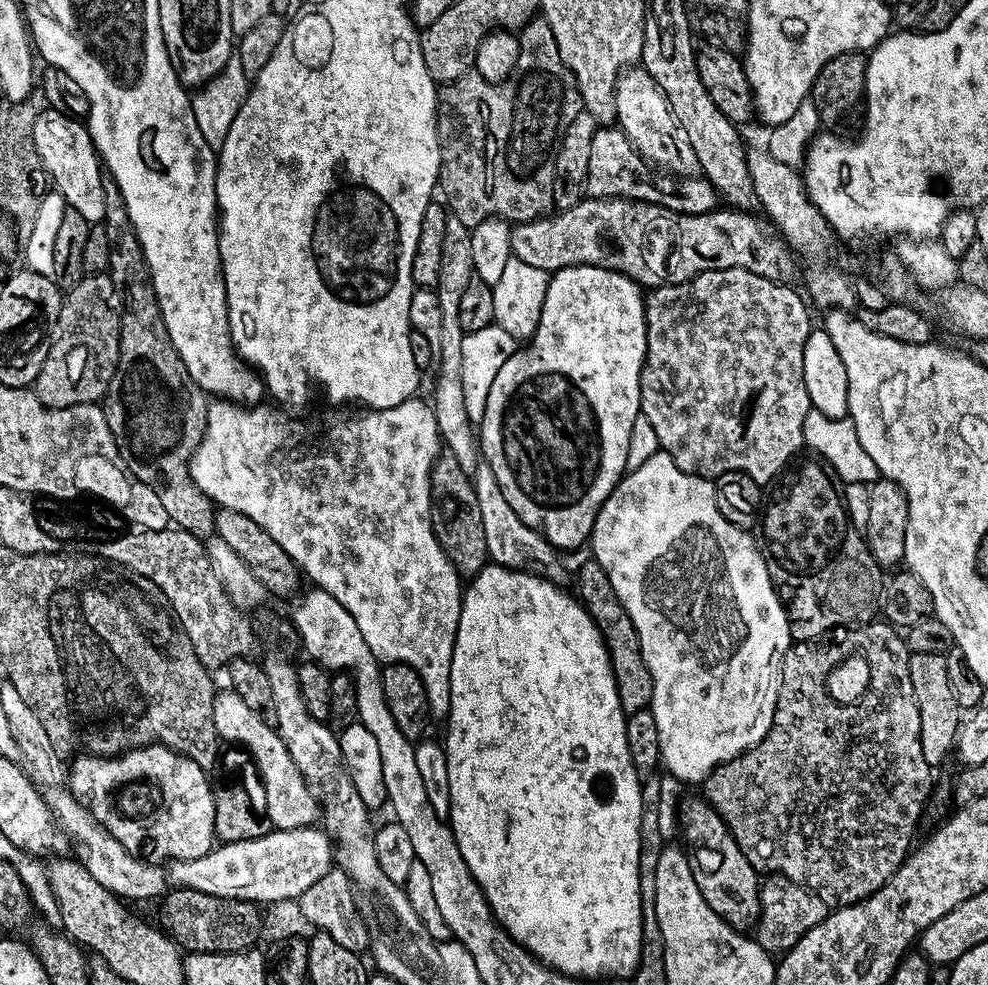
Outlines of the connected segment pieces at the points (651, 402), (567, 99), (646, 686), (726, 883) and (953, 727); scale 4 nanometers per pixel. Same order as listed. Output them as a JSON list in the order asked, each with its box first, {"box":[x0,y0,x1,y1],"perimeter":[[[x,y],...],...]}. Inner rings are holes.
[{"box":[640,268,814,486],"perimeter":[[[745,268],[710,270],[681,284],[653,287],[647,293],[644,313],[648,327],[646,330],[648,345],[644,369],[640,375],[640,410],[643,416],[650,418],[650,426],[654,426],[654,434],[658,434],[661,449],[670,454],[672,461],[681,470],[709,478],[721,476],[723,472],[745,472],[750,478],[754,478],[754,482],[764,486],[775,481],[789,461],[799,453],[796,451],[805,447],[804,423],[812,403],[806,394],[806,382],[802,374],[802,350],[806,350],[806,338],[814,331],[814,324],[808,321],[809,305],[801,293],[800,296],[787,283],[762,278]]]},{"box":[436,18,582,229],"perimeter":[[[542,18],[534,24],[536,28],[536,76],[524,76],[515,84],[515,79],[509,78],[502,84],[491,84],[482,78],[475,70],[462,74],[457,80],[449,80],[439,85],[436,94],[436,137],[440,143],[440,178],[438,181],[439,191],[444,191],[442,197],[449,213],[462,222],[462,226],[473,229],[482,222],[486,222],[492,216],[499,216],[501,220],[509,222],[521,222],[539,220],[553,211],[552,184],[556,181],[556,149],[560,146],[560,138],[564,135],[564,126],[577,116],[582,110],[580,103],[580,91],[576,80],[572,77],[572,71],[564,65],[558,54],[558,42],[554,42],[554,30]]]},{"box":[574,558,654,714],"perimeter":[[[591,558],[580,569],[574,572],[575,591],[584,609],[590,614],[592,621],[604,639],[604,645],[610,658],[610,666],[614,670],[614,682],[618,686],[618,698],[622,702],[622,710],[626,714],[645,711],[652,703],[654,682],[650,678],[650,670],[642,658],[638,630],[634,630],[634,622],[630,622],[630,614],[626,614],[626,606],[614,594],[614,586],[610,586],[610,578],[606,578],[606,570],[598,566]]]},{"box":[680,795,761,930],"perimeter":[[[703,795],[688,796],[680,804],[680,824],[684,827],[683,847],[688,853],[690,870],[706,906],[714,910],[731,928],[748,930],[760,919],[761,877],[758,869],[742,854],[732,831],[716,811],[708,805]],[[757,876],[757,877],[756,877]]]},{"box":[908,652,962,766],"perimeter":[[[913,652],[908,657],[908,669],[910,670],[910,682],[914,686],[914,694],[918,702],[922,754],[928,764],[939,766],[948,755],[950,757],[953,755],[956,734],[962,723],[962,710],[954,698],[954,690],[950,690],[948,658],[942,653]]]}]

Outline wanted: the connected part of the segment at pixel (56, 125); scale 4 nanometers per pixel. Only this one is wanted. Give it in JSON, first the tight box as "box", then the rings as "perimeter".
{"box":[34,107,106,224],"perimeter":[[[45,107],[36,114],[34,146],[38,150],[38,158],[44,164],[45,173],[51,183],[52,180],[56,183],[53,184],[55,191],[64,196],[65,205],[82,214],[88,224],[101,223],[106,214],[106,194],[102,194],[105,173],[87,127],[79,119]]]}

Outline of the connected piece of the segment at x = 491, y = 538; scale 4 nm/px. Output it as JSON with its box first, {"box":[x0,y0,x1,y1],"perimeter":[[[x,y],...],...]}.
{"box":[472,458,570,585],"perimeter":[[[482,458],[476,461],[472,481],[480,504],[489,559],[503,568],[515,568],[517,571],[540,576],[552,584],[567,585],[567,580],[568,583],[570,580],[570,570],[568,572],[562,564],[559,551],[553,548],[544,536],[534,531],[533,528],[526,526],[518,518],[510,504],[506,502],[505,495],[502,494],[501,487],[498,486],[497,479],[494,478],[494,472],[490,468],[490,464]]]}

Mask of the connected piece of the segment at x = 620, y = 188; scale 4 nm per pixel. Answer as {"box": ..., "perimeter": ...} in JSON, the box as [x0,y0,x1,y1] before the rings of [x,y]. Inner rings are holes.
{"box":[587,127,718,215],"perimeter":[[[597,127],[594,142],[590,146],[587,195],[640,200],[643,203],[660,204],[672,211],[688,215],[717,211],[718,195],[708,179],[668,178],[663,184],[648,167],[650,167],[649,161],[637,152],[636,147],[629,142],[628,136],[620,131],[619,127]]]}

